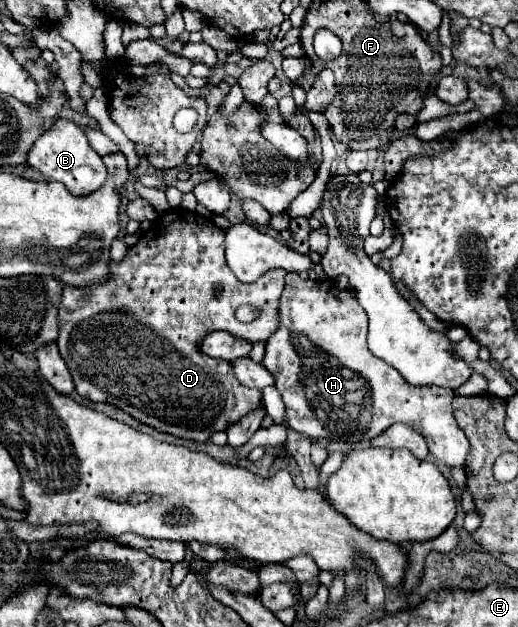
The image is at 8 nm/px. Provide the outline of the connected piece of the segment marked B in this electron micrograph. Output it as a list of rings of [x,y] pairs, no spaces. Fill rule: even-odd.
[[[57,119],[47,133],[43,133],[29,151],[27,163],[41,171],[47,181],[61,181],[73,195],[87,195],[101,187],[107,179],[101,155],[95,153],[87,141],[87,135],[79,125],[69,119]]]

